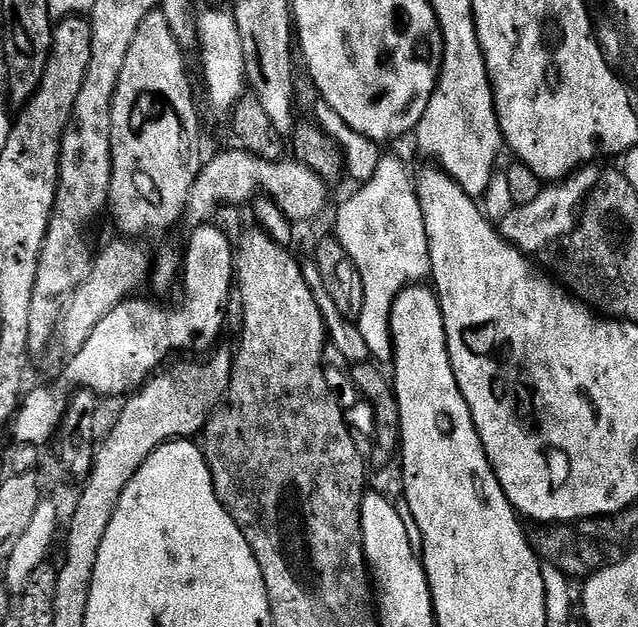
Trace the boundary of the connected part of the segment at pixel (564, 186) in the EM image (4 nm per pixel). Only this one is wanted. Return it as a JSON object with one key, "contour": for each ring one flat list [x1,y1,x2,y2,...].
{"contour":[[583,166,577,172,569,175,564,180,551,183,543,187,540,198,527,204,515,204,510,214,496,224,502,237,527,254,545,253,550,245,555,244,561,236,566,236,575,228,580,219,580,209,585,205,586,198,596,186,600,175,599,169]]}

